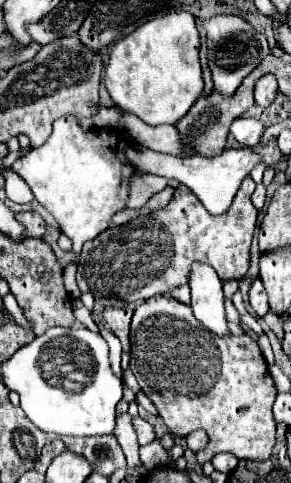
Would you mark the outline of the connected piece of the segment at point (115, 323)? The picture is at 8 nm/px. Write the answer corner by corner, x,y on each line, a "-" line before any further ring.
107,307
103,311
105,325
119,337
119,341
123,345
123,361
121,361
123,369
129,367
129,325
131,325
131,315
133,315
131,309

